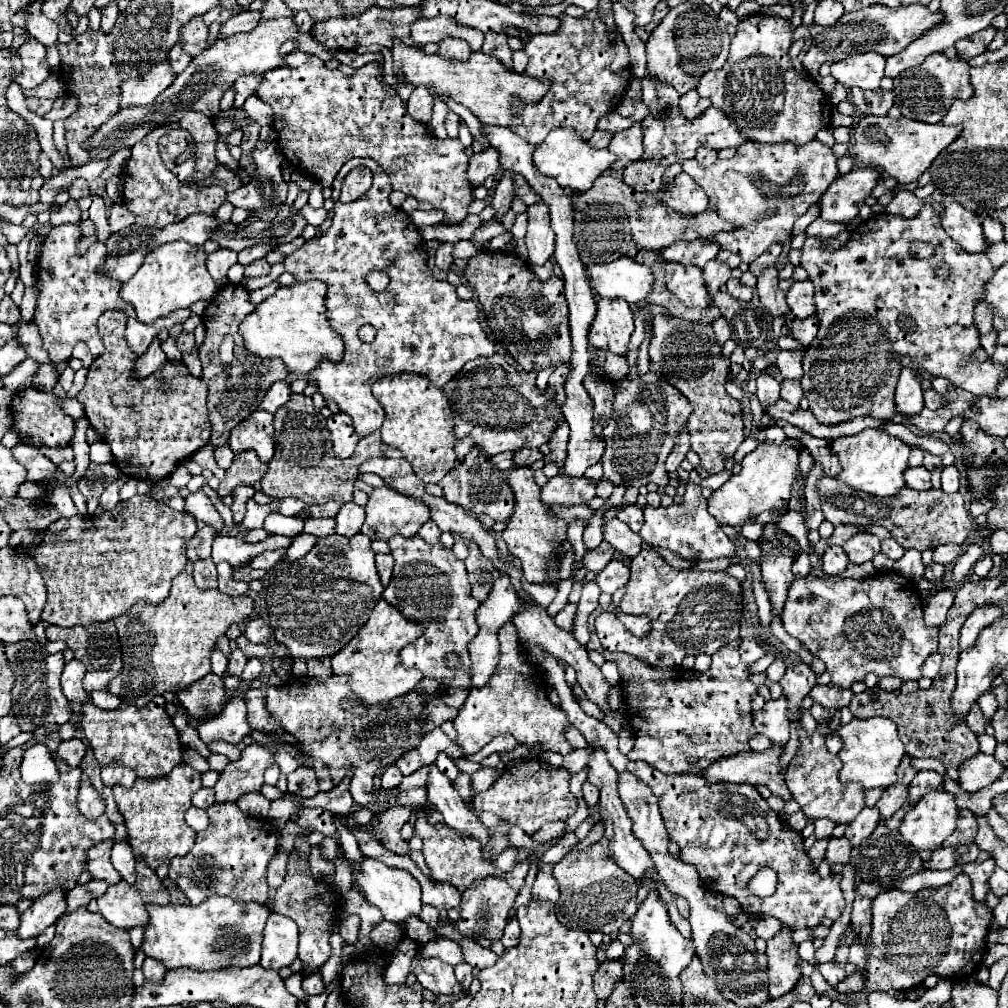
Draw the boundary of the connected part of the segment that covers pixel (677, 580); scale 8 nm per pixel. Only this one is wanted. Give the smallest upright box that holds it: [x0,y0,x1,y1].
[596,549,742,667]

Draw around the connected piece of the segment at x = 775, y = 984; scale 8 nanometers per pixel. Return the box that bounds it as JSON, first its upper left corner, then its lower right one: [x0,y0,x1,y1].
[766,925,802,999]

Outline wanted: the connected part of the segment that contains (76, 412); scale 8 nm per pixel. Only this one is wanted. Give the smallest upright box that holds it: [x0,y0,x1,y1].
[62,399,84,419]

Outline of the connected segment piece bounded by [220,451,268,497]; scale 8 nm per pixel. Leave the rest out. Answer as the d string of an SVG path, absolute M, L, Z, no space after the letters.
M248 451L248 453L238 453L234 457L234 463L232 467L226 471L226 479L220 483L220 495L230 495L232 489L240 483L240 481L246 481L246 483L256 483L264 477L268 465L264 465L256 453Z

